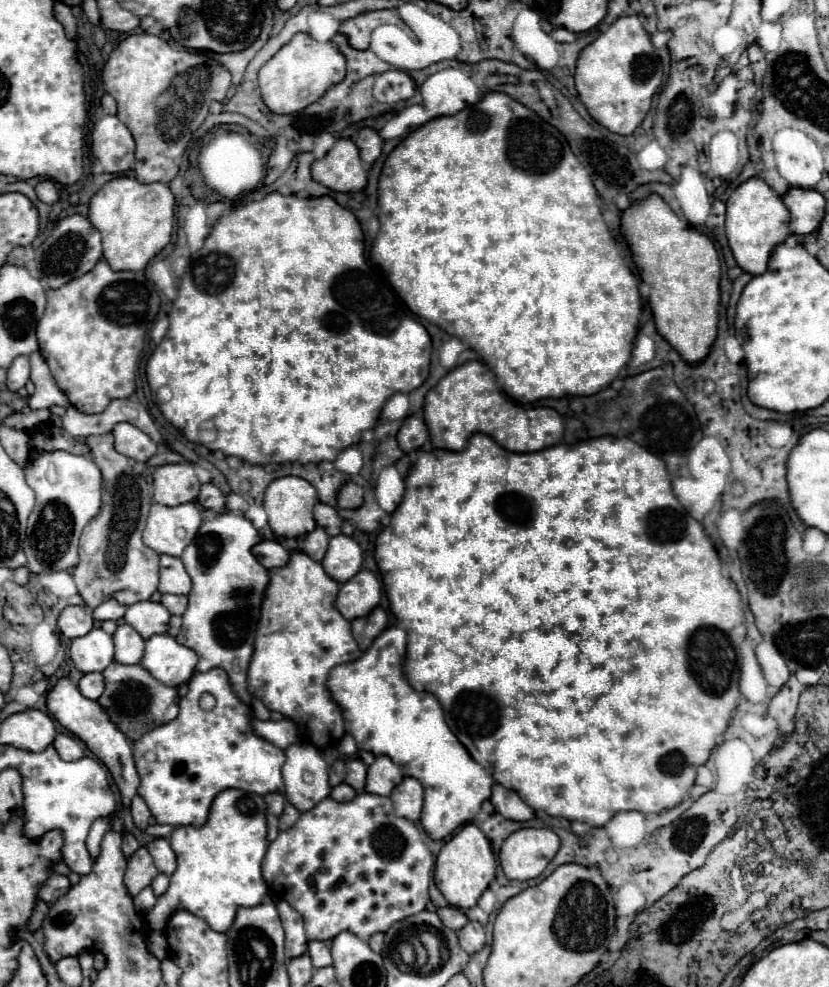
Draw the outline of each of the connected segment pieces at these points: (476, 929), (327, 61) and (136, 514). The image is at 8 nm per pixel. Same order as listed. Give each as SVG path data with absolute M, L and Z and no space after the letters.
M469 921L463 929L457 931L457 935L459 935L459 945L461 945L469 955L481 951L483 945L485 945L485 929L483 929L483 925L477 923L477 921Z
M297 33L279 53L267 61L259 71L261 97L265 105L277 115L289 115L315 103L331 85L345 77L345 57L333 43L319 43L305 33Z
M105 433L105 435L97 435L97 437L89 437L87 439L91 443L93 449L93 461L99 465L101 473L103 473L103 505L101 511L97 513L95 519L91 519L79 539L79 565L71 571L79 595L83 597L85 605L89 607L97 607L107 599L117 599L121 605L133 605L139 601L149 599L159 585L159 555L145 547L141 541L141 533L145 527L145 519L149 515L149 507L151 507L151 495L149 495L149 485L141 475L135 475L129 459L125 455L121 455L119 451L115 451L115 443L113 443L113 435Z

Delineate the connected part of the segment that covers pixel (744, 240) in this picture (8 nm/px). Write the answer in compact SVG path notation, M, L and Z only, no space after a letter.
M757 177L741 183L727 201L727 239L737 265L749 275L763 275L767 271L771 253L789 237L789 211L781 197Z

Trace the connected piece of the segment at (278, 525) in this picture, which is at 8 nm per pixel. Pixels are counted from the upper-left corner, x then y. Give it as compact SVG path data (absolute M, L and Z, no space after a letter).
M279 477L269 483L263 499L265 513L269 517L269 527L279 537L299 537L309 531L313 531L315 519L313 519L313 507L317 503L317 491L301 477Z

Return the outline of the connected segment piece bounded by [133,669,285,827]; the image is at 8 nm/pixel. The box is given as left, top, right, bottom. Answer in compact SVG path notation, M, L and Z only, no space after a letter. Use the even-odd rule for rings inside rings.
M223 669L195 673L189 681L189 693L179 703L177 719L133 741L133 757L141 777L139 795L145 799L157 823L169 823L173 827L203 825L215 795L229 787L257 795L271 791L283 793L281 763L285 763L285 753L255 735L249 721L249 707L235 697ZM203 693L211 693L217 699L211 711L199 707Z

